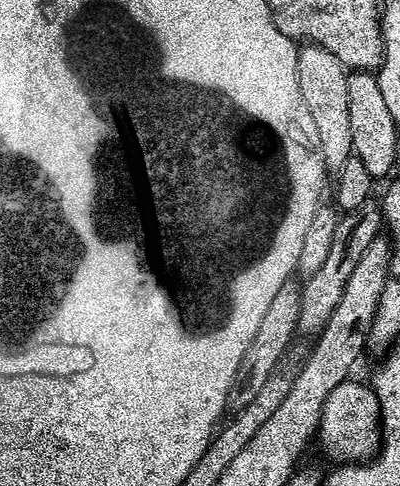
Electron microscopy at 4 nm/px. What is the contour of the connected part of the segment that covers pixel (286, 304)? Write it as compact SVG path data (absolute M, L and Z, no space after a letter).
M297 281L286 282L276 296L272 296L272 304L268 304L268 312L264 312L264 320L260 320L260 328L256 328L256 336L252 336L252 344L244 352L240 373L230 388L229 405L241 408L250 403L252 396L264 388L264 380L283 361L282 356L292 338L295 337L300 316L300 300L302 287Z

